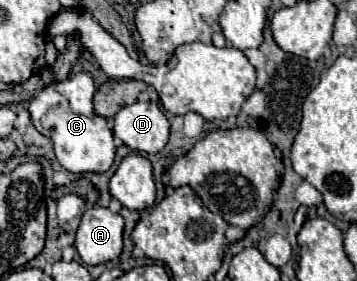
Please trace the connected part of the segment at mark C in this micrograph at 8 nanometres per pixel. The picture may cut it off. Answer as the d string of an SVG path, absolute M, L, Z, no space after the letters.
M85 72L69 76L65 82L53 82L39 90L29 102L29 114L35 128L53 140L53 150L63 168L75 174L105 172L115 158L115 136L107 118L101 118L93 106L95 84Z

